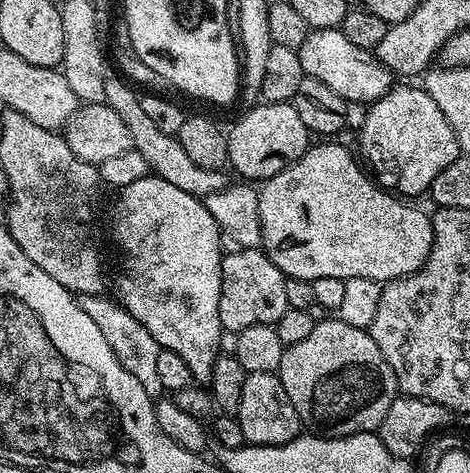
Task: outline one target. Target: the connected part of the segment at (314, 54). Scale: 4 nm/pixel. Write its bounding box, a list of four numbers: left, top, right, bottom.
[298,27,392,105]

